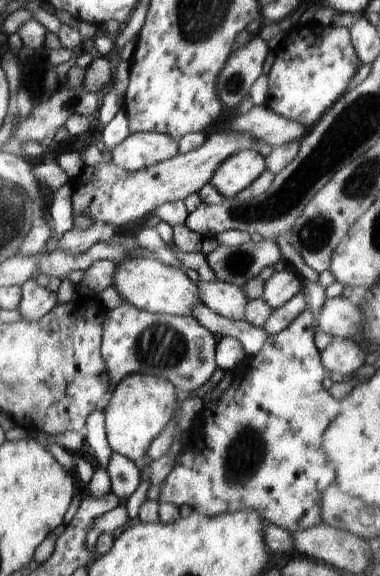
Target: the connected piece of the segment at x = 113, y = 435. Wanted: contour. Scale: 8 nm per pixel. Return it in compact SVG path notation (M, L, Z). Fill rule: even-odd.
M143 374L129 375L121 380L121 383L115 386L113 396L103 410L107 442L112 452L129 458L135 464L139 462L139 458L147 456L153 440L168 426L175 408L175 387L169 380Z

